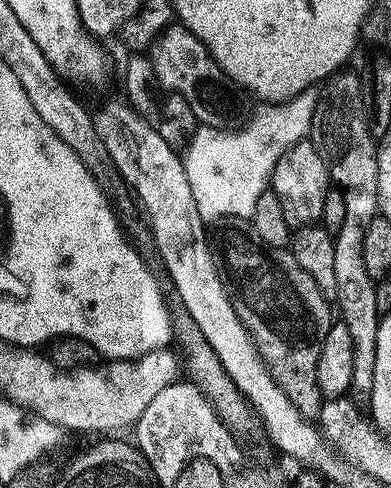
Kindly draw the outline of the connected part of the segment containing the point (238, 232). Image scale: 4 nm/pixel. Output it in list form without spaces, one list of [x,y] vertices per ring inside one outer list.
[[[225,219],[217,224],[221,225],[211,229],[211,248],[221,268],[221,282],[227,291],[231,307],[235,309],[235,315],[249,332],[253,345],[269,369],[271,379],[280,387],[283,395],[287,395],[287,399],[305,418],[316,418],[323,404],[317,382],[319,351],[323,347],[323,339],[327,339],[327,331],[335,320],[334,314],[329,314],[330,302],[320,294],[315,279],[300,266],[289,249],[274,250],[270,245],[265,245],[248,220]]]

